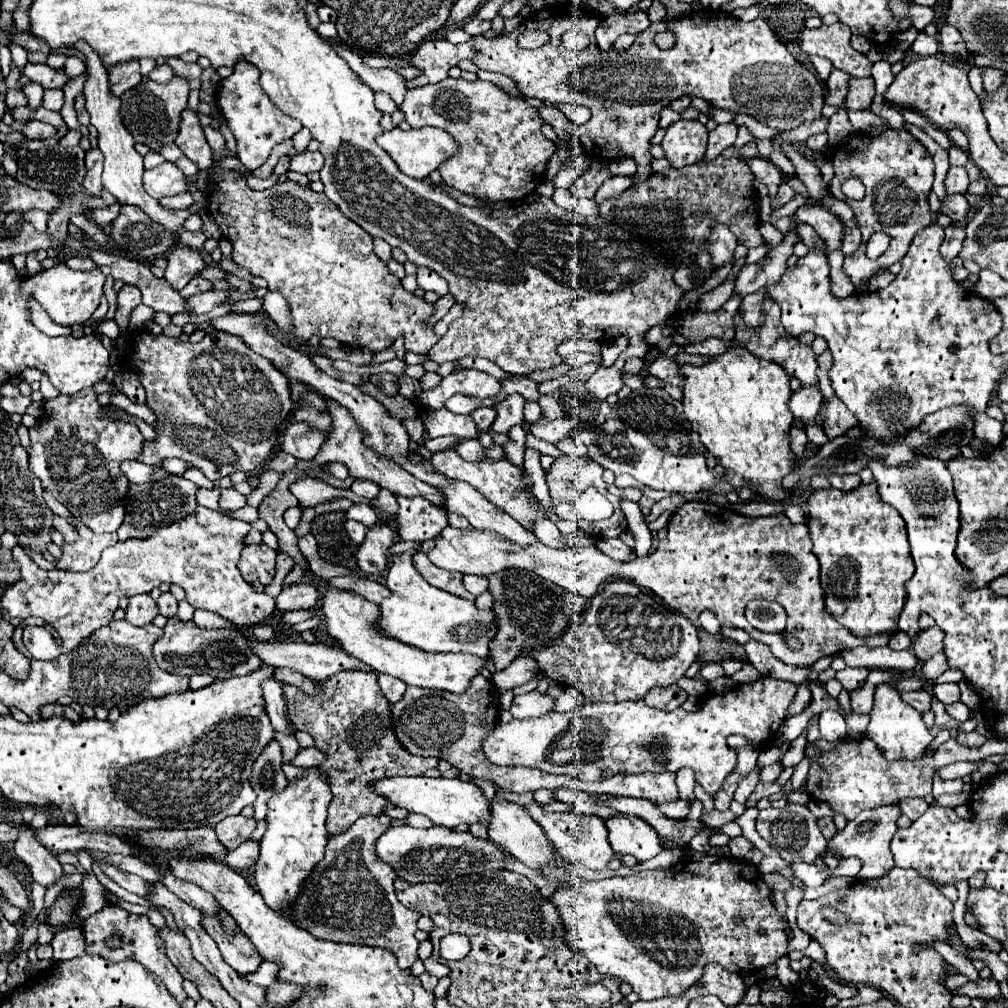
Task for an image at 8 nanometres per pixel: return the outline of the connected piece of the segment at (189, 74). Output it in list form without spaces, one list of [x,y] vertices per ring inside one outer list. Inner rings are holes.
[[[167,59],[167,65],[175,71],[175,75],[181,75],[185,81],[195,81],[197,79],[197,89],[199,89],[199,75],[201,75],[201,67],[197,63],[185,63],[181,59]]]

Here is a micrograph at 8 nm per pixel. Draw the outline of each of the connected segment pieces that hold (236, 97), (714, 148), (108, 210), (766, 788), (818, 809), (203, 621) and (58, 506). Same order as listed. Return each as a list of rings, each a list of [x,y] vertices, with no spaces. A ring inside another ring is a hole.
[[[239,61],[239,65],[233,67],[233,75],[219,81],[215,89],[215,105],[233,131],[239,149],[237,157],[247,169],[261,167],[277,143],[293,137],[301,129],[299,121],[279,111],[279,107],[275,107],[275,103],[267,97],[267,93],[263,93],[259,85],[259,69],[255,69],[247,61]]]
[[[725,123],[725,125],[717,125],[713,131],[709,131],[709,143],[707,143],[707,153],[703,157],[703,161],[715,161],[715,157],[731,147],[735,143],[737,137],[737,125],[733,123]]]
[[[115,203],[115,205],[111,205],[111,207],[105,207],[105,209],[97,209],[97,211],[93,211],[93,223],[97,223],[97,225],[107,225],[107,223],[111,223],[117,215],[119,215],[119,209],[121,209],[121,205],[119,203]]]
[[[757,783],[757,787],[755,787],[755,791],[751,793],[751,797],[749,797],[749,801],[747,801],[747,807],[751,807],[751,805],[755,805],[759,799],[763,799],[763,797],[771,797],[773,793],[777,793],[779,791],[779,785],[777,783]]]
[[[810,800],[807,807],[816,818],[824,816],[833,816],[833,810],[826,802],[817,803],[813,800]]]
[[[197,609],[193,621],[195,621],[197,625],[201,625],[201,627],[211,627],[211,629],[213,629],[213,627],[231,627],[231,621],[219,617],[219,615],[215,615],[215,613],[209,613],[209,611],[205,611],[205,609]]]
[[[45,493],[45,501],[47,501],[47,505],[51,507],[51,511],[53,511],[54,514],[57,514],[59,516],[66,516],[65,518],[69,521],[69,518],[74,518],[74,516],[71,514],[71,512],[61,503],[59,503],[54,497],[51,497],[51,495],[47,495]]]

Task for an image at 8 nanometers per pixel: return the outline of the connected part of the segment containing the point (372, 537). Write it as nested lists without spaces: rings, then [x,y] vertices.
[[[377,521],[367,529],[365,541],[357,551],[357,565],[363,573],[381,573],[387,567],[387,549],[395,543],[395,531],[387,521]]]

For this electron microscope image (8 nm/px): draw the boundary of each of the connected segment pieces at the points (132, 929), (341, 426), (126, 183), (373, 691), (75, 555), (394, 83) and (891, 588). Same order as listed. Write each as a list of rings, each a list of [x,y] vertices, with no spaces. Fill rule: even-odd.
[[[107,905],[103,907],[101,911],[93,913],[89,919],[83,921],[83,935],[85,935],[85,951],[87,953],[93,953],[93,955],[101,955],[105,959],[111,959],[111,961],[123,961],[123,959],[135,959],[139,961],[145,969],[149,969],[151,973],[155,973],[163,985],[167,987],[167,991],[175,997],[175,1001],[181,1005],[187,995],[183,991],[183,977],[179,975],[179,971],[171,965],[169,957],[165,955],[165,949],[163,949],[163,939],[159,937],[159,931],[151,925],[149,917],[147,915],[133,915],[117,905]],[[115,937],[119,937],[121,941],[121,947],[119,949],[111,949],[109,947],[109,941],[113,941]]]
[[[329,399],[329,411],[331,411],[331,417],[333,417],[333,431],[329,435],[329,439],[323,443],[323,449],[311,459],[311,461],[299,461],[297,467],[293,471],[301,471],[301,469],[311,469],[315,465],[323,465],[323,463],[331,463],[331,461],[337,461],[337,463],[343,463],[347,469],[349,469],[349,477],[353,481],[357,479],[367,479],[367,481],[375,481],[379,483],[381,487],[389,489],[391,493],[395,495],[403,495],[403,497],[423,497],[427,501],[431,501],[433,505],[441,505],[445,509],[445,503],[441,501],[443,495],[439,489],[415,479],[411,473],[407,473],[405,469],[401,469],[399,465],[395,465],[393,461],[389,459],[383,459],[379,457],[375,451],[367,449],[363,445],[363,433],[359,429],[359,425],[351,419],[349,411],[345,407],[341,407],[339,403],[335,403],[333,399]]]
[[[79,41],[75,45],[81,53],[85,53],[85,59],[87,59],[87,83],[85,83],[85,109],[89,111],[91,115],[91,125],[97,129],[99,133],[99,149],[103,151],[103,157],[105,157],[105,169],[103,169],[103,187],[113,193],[121,205],[137,205],[141,207],[153,221],[165,225],[169,231],[175,231],[183,225],[183,221],[191,215],[199,215],[206,212],[206,203],[198,202],[192,204],[189,209],[181,209],[181,211],[169,211],[169,209],[163,209],[159,207],[157,199],[153,199],[145,189],[143,189],[143,157],[133,149],[133,137],[131,133],[125,129],[123,121],[121,121],[121,115],[119,115],[119,107],[121,107],[121,101],[117,97],[113,97],[109,93],[109,81],[107,81],[107,69],[105,65],[99,61],[97,53],[91,51],[91,47],[83,41]]]
[[[343,671],[323,681],[323,695],[319,697],[309,697],[295,685],[283,685],[283,695],[291,725],[307,731],[315,739],[315,747],[325,753],[319,769],[327,775],[327,785],[333,793],[327,815],[329,837],[343,833],[359,817],[379,815],[385,807],[395,807],[373,793],[371,785],[375,781],[395,775],[425,775],[425,771],[439,765],[437,757],[419,757],[399,745],[391,721],[391,703],[383,697],[375,673]]]
[[[81,521],[75,523],[79,539],[73,545],[63,545],[63,557],[57,561],[59,569],[89,571],[97,565],[103,549],[117,543],[117,535],[93,535]]]
[[[327,39],[327,43],[339,53],[339,57],[343,57],[347,61],[347,65],[361,77],[361,81],[371,87],[373,91],[385,91],[387,95],[391,95],[395,99],[397,105],[403,103],[405,91],[407,91],[407,79],[401,77],[397,71],[393,69],[369,69],[367,65],[361,63],[361,57],[357,53],[353,53],[349,47],[337,43],[335,39]]]
[[[861,483],[849,493],[841,493],[839,489],[813,491],[809,497],[807,527],[813,541],[813,555],[821,565],[821,587],[825,593],[827,613],[839,615],[855,637],[871,637],[879,633],[895,635],[899,631],[899,615],[907,601],[905,583],[913,577],[915,565],[909,553],[905,521],[899,517],[899,513],[895,513],[895,509],[891,509],[891,505],[881,501],[877,485]]]

